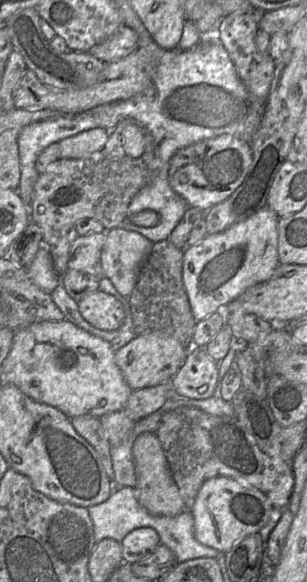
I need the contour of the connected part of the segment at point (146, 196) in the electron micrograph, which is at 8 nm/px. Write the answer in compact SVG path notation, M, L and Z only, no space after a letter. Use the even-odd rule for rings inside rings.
M218 36L202 38L191 49L167 50L156 66L150 86L129 99L99 105L77 114L63 114L51 120L25 126L18 137L20 182L17 188L17 193L24 203L30 206L34 185L39 177L36 161L47 146L93 128L103 128L110 133L121 120L132 119L153 135L159 150L159 166L153 179L131 200L127 218L121 222L120 227L137 232L153 243L167 240L189 207L187 201L169 184L171 157L181 148L222 134L251 141L260 126L265 106L264 102L248 92ZM147 209L159 214L160 221L156 226L141 227L129 221L130 216Z

